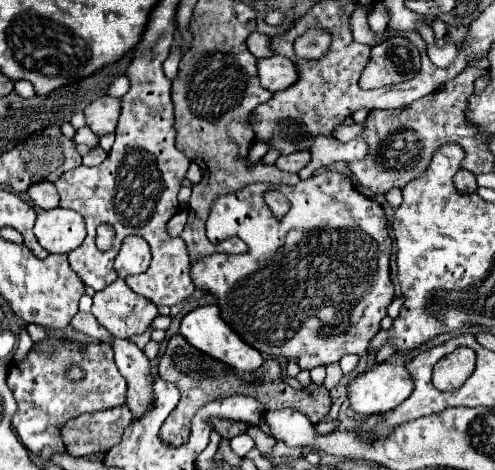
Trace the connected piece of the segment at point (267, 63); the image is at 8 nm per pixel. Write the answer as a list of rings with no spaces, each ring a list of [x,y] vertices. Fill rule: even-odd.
[[[285,56],[261,58],[257,62],[257,74],[259,74],[261,86],[267,88],[269,92],[283,90],[297,80],[295,64],[291,60],[287,60]]]

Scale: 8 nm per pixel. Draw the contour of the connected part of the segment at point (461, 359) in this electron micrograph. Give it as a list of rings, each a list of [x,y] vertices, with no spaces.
[[[467,346],[455,348],[449,356],[443,356],[433,368],[433,386],[439,390],[459,388],[475,368],[475,352]]]

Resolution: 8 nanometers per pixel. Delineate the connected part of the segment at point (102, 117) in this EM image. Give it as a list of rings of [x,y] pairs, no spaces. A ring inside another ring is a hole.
[[[101,96],[95,102],[91,102],[83,114],[87,120],[87,126],[95,132],[95,136],[113,132],[119,120],[119,112],[121,112],[121,98],[113,98],[113,96]]]

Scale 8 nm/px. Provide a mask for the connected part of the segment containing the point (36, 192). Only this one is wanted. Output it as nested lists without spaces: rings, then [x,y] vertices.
[[[47,180],[43,182],[35,182],[27,188],[27,196],[39,206],[39,208],[57,208],[59,206],[59,194],[55,190],[53,184],[49,184]]]

